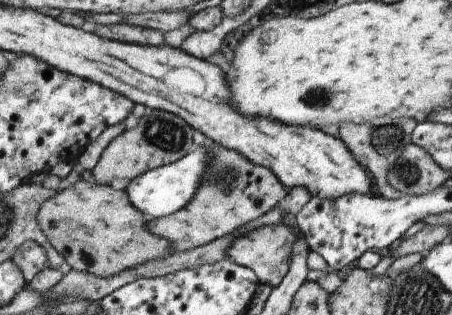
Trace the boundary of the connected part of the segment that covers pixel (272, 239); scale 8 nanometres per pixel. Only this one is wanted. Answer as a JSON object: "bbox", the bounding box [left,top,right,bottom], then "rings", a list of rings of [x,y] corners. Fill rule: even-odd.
{"bbox":[228,223,302,289],"rings":[[[286,223],[262,226],[262,228],[254,230],[254,232],[248,232],[248,234],[240,236],[234,242],[234,246],[230,248],[228,259],[255,270],[258,276],[262,278],[262,282],[275,289],[289,275],[291,268],[287,264],[294,258],[294,246],[296,246],[296,242],[300,238],[302,238],[302,234],[298,234],[296,228],[292,228]]]}

